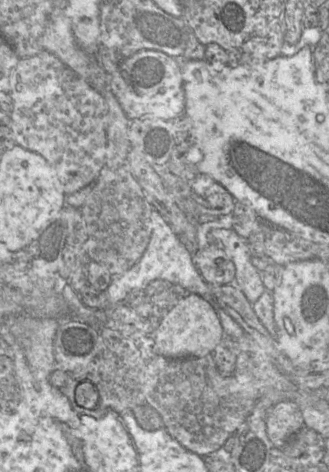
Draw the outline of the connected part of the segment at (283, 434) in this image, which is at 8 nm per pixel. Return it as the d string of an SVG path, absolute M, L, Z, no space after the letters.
M292 401L278 402L266 415L267 436L274 448L283 448L303 426L301 410Z

